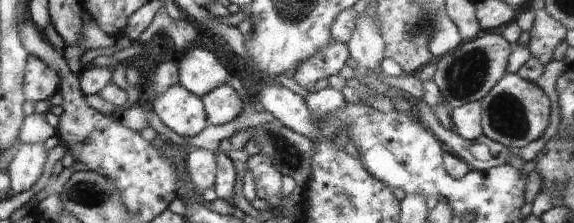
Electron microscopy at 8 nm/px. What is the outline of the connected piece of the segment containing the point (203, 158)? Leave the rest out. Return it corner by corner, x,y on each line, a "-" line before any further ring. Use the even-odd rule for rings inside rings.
196,147
186,155
189,176
199,193
205,192
207,188
211,188
215,184
217,172
215,157
215,152
202,147

